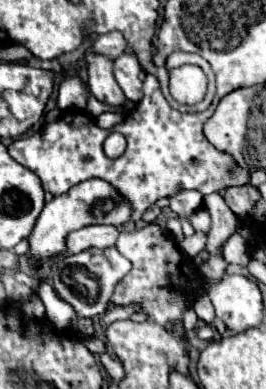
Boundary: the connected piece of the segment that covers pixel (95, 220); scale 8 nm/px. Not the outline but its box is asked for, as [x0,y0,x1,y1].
[29,178,131,262]

